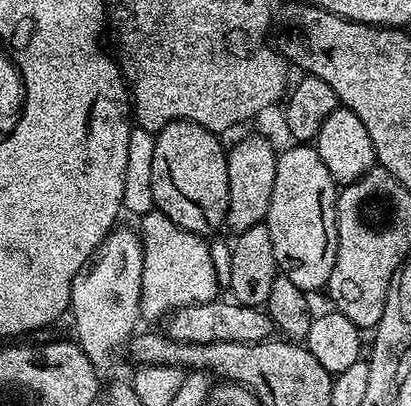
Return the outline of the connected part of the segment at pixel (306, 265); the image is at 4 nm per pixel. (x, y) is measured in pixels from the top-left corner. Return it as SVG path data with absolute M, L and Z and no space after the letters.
M297 142L277 157L275 190L267 223L280 275L291 278L299 290L314 294L328 285L337 257L337 193L333 175L323 166L316 147Z

